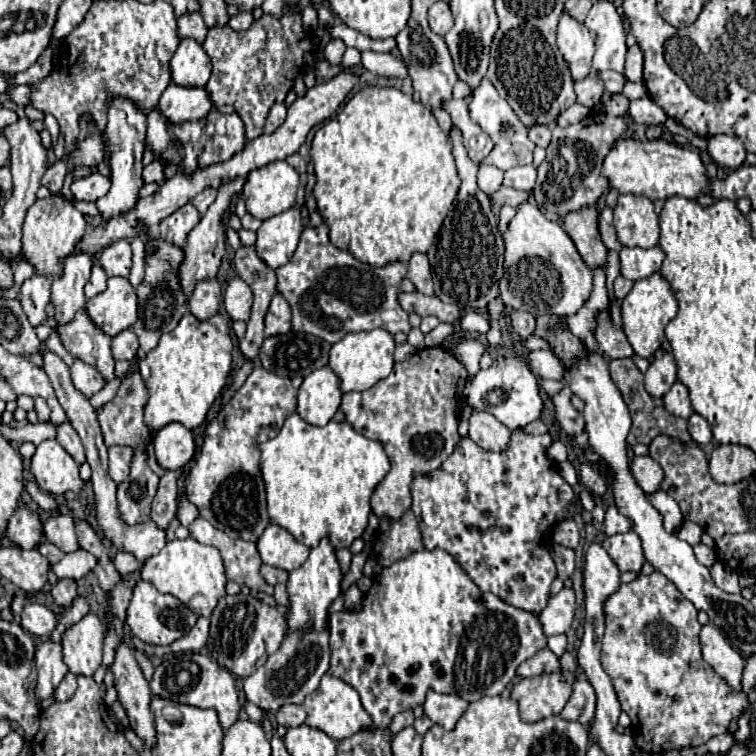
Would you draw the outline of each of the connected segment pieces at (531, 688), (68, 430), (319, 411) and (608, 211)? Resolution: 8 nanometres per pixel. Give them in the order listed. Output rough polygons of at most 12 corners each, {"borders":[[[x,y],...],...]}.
{"borders":[[[574,672],[522,678],[512,688],[520,716],[536,722],[560,714]],[[68,422],[56,440],[78,464],[86,462],[80,436]],[[330,366],[304,378],[298,414],[326,426],[340,408],[340,378]],[[612,208],[600,212],[600,236],[608,250],[620,250]]]}

